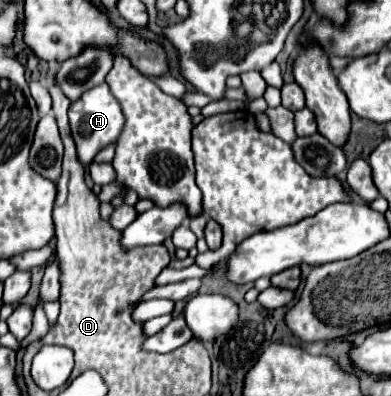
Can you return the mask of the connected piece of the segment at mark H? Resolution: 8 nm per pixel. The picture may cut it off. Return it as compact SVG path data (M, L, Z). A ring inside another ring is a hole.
M100 84L96 88L86 90L76 102L70 104L68 116L70 116L72 136L74 136L74 142L76 142L76 148L78 148L78 158L86 166L94 160L94 156L100 148L116 142L116 138L122 130L122 124L124 124L124 114L120 110L120 104L116 102L116 98L112 98L112 92L108 90L108 84Z

